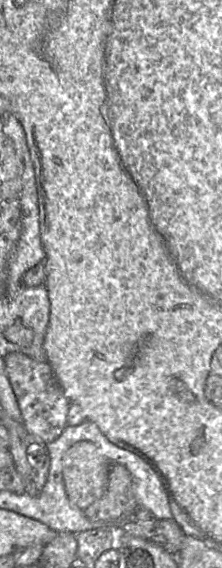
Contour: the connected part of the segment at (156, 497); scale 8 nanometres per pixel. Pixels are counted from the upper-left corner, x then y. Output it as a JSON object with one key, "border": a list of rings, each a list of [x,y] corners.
{"border":[[[109,440],[89,442],[98,446],[112,463],[121,464],[131,473],[135,483],[136,500],[139,508],[149,510],[156,519],[172,519],[166,489],[160,476],[149,463]]]}

